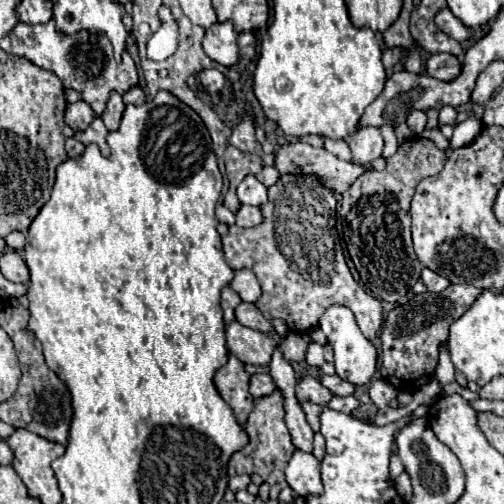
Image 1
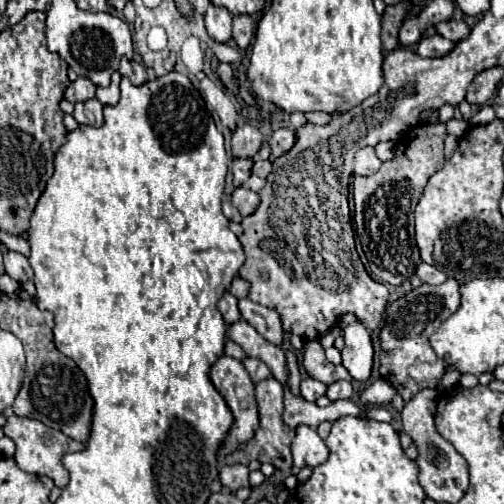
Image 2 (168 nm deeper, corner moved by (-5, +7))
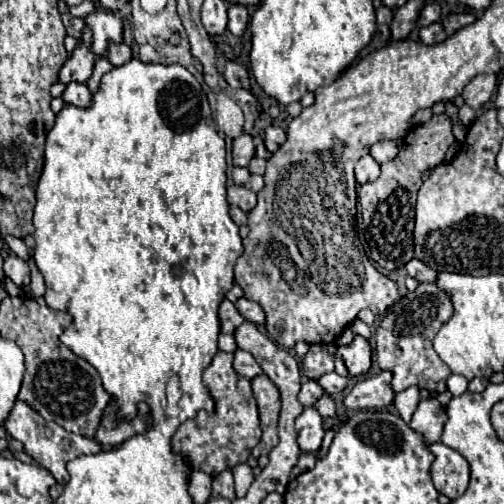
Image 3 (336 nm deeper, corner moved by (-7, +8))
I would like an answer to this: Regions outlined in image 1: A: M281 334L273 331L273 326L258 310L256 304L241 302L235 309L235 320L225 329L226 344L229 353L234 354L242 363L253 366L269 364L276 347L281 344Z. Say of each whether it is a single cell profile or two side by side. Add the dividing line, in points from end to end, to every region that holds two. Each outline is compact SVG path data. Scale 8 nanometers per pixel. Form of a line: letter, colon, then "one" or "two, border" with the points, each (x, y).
A: two, border (235, 319), (243, 325), (259, 331), (273, 331)

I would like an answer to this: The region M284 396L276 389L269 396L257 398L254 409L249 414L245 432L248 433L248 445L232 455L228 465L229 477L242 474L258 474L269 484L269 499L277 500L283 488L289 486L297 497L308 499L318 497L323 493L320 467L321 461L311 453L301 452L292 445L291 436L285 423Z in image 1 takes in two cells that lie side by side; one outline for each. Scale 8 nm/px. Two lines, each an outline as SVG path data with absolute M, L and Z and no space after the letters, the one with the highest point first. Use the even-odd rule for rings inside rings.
M276 389L269 396L257 398L254 401L254 409L249 414L245 432L248 433L248 445L232 455L228 465L229 477L242 474L258 474L264 482L269 484L269 499L277 500L278 494L288 486L285 479L286 465L292 458L297 448L292 445L291 436L285 423L284 396Z
M295 450L286 465L285 479L297 497L308 499L323 493L320 474L321 461L311 453Z

